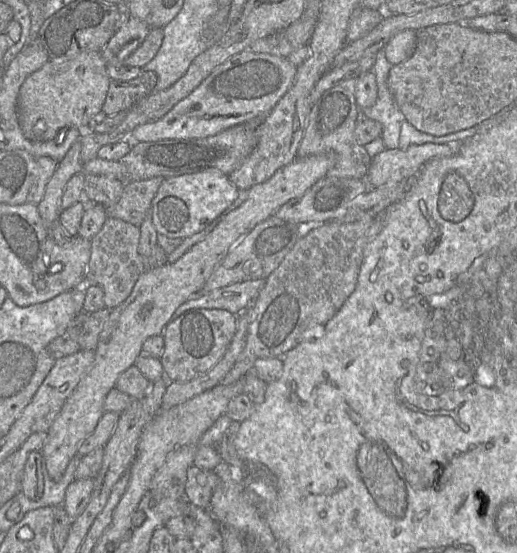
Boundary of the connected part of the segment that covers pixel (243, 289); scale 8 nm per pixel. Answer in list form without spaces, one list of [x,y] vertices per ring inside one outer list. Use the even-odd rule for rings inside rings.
[[[264,279],[249,280],[211,290],[199,298],[182,303],[174,312],[172,319],[188,310],[199,308],[224,309],[238,315],[254,300],[265,281]]]

